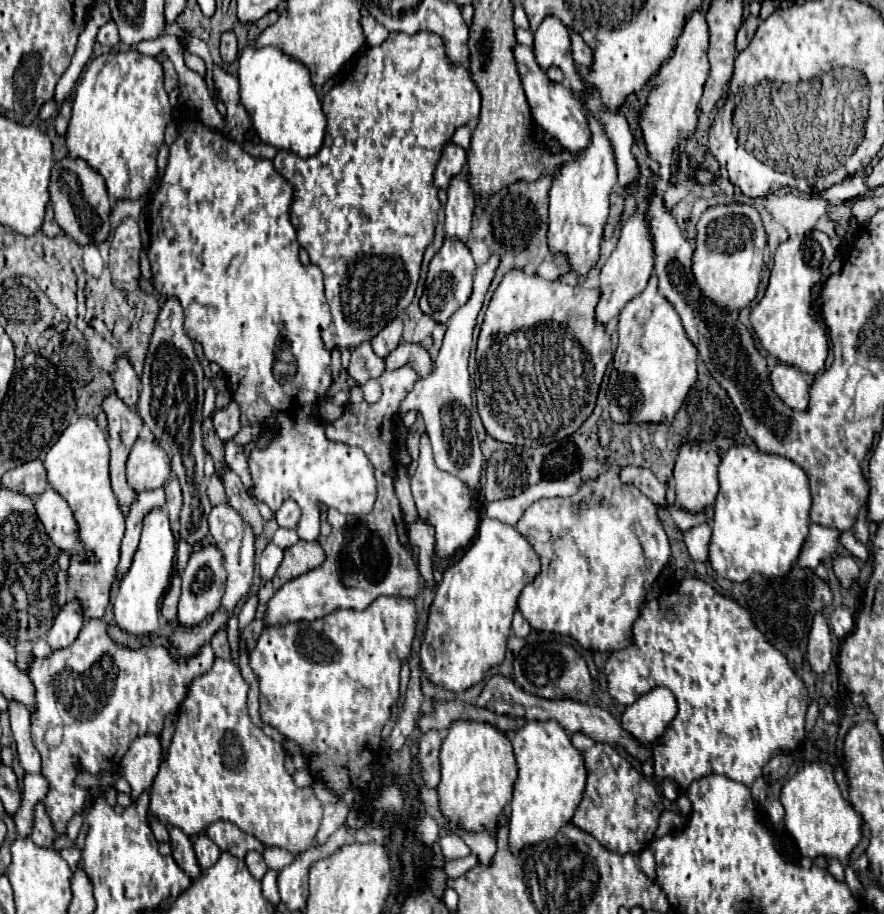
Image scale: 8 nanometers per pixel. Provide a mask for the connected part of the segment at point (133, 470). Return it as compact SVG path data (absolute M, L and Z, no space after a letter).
M137 438L127 460L127 482L135 492L161 488L171 476L171 458L165 448L153 440Z

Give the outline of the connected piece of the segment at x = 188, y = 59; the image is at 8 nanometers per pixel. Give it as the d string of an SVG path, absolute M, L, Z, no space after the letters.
M185 52L185 66L187 66L189 70L193 70L193 72L205 76L205 70L207 70L207 68L205 68L205 62L203 62L199 56Z

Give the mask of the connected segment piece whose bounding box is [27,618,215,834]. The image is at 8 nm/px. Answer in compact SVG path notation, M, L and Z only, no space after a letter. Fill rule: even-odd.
M89 618L85 620L77 640L61 650L55 650L47 658L35 658L27 670L29 680L35 686L35 708L31 714L31 738L41 754L41 774L49 780L49 792L43 800L45 812L51 818L53 830L57 834L65 834L69 820L75 814L83 812L85 800L89 796L89 788L79 786L75 780L81 772L89 774L101 774L109 770L117 770L121 758L125 756L129 744L151 730L151 724L163 724L165 716L169 712L175 712L193 678L209 672L213 666L213 650L211 646L205 646L199 656L187 660L187 662L175 662L165 646L139 646L139 648L129 648L123 644L117 644L109 632L103 620ZM59 726L63 730L63 740L55 750L49 750L43 742L43 734L49 728Z

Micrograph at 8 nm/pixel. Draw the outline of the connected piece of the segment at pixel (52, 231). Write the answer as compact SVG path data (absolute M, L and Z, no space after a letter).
M51 206L47 208L47 214L45 214L43 232L45 232L45 236L49 236L49 238L53 238L53 236L57 236L57 234L61 232L59 224L57 224L57 222L55 222L55 218L53 218L53 208L51 208Z

